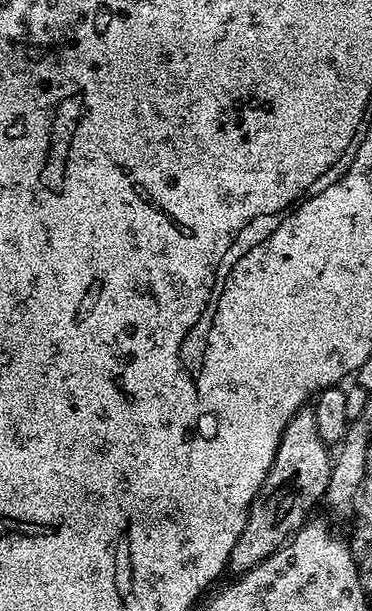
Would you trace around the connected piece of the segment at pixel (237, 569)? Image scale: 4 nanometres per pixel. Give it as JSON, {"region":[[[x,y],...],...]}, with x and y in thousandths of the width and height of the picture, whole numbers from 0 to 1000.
{"region":[[[839,671],[798,673],[772,702],[761,702],[712,792],[669,830],[664,859],[653,859],[653,872],[642,872],[632,899],[621,899],[613,933],[626,935],[629,943],[651,941],[774,889],[777,881],[844,841],[841,828],[871,818],[892,773],[890,738],[858,715],[858,696],[847,696]]]}

